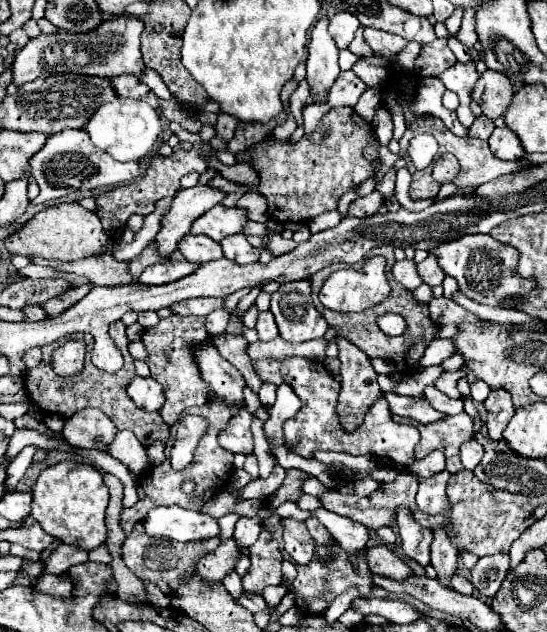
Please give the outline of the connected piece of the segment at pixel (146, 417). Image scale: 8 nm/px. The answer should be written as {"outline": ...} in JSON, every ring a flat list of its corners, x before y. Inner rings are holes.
{"outline":[[122,320,112,322,110,328,110,336,114,340,114,344,118,346,118,350,122,352,124,358,123,367,116,374,108,374,100,368,96,368,90,359,90,348,92,348,92,336,88,333,75,333,71,335,72,340,84,340,86,342,86,356,84,361,84,370,72,378,60,378,58,374,52,372,50,360,52,360,52,350,56,348,56,342,42,346,42,362,40,366,26,370,24,374,24,386,28,390,28,398,30,402,46,412,46,414,58,414,64,418,70,418,70,410,82,410,86,406,94,406,98,410,102,410,118,430,130,430,136,434,136,438,142,442,142,446,150,446,152,442,164,442,166,444,166,422,162,420,160,412,144,412,138,406,134,406,132,398,128,398,126,389,130,380,136,376,134,359,128,351,129,340,126,335,126,326,122,324]]}

